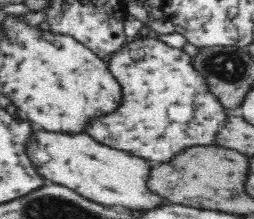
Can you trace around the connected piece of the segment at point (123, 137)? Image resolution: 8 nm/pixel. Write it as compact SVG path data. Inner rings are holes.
M143 33L106 60L124 88L124 104L118 112L96 120L96 124L88 128L88 134L96 136L102 144L128 150L148 160L170 162L186 148L214 144L218 132L228 124L226 108L210 92L193 57L182 48L173 48Z

